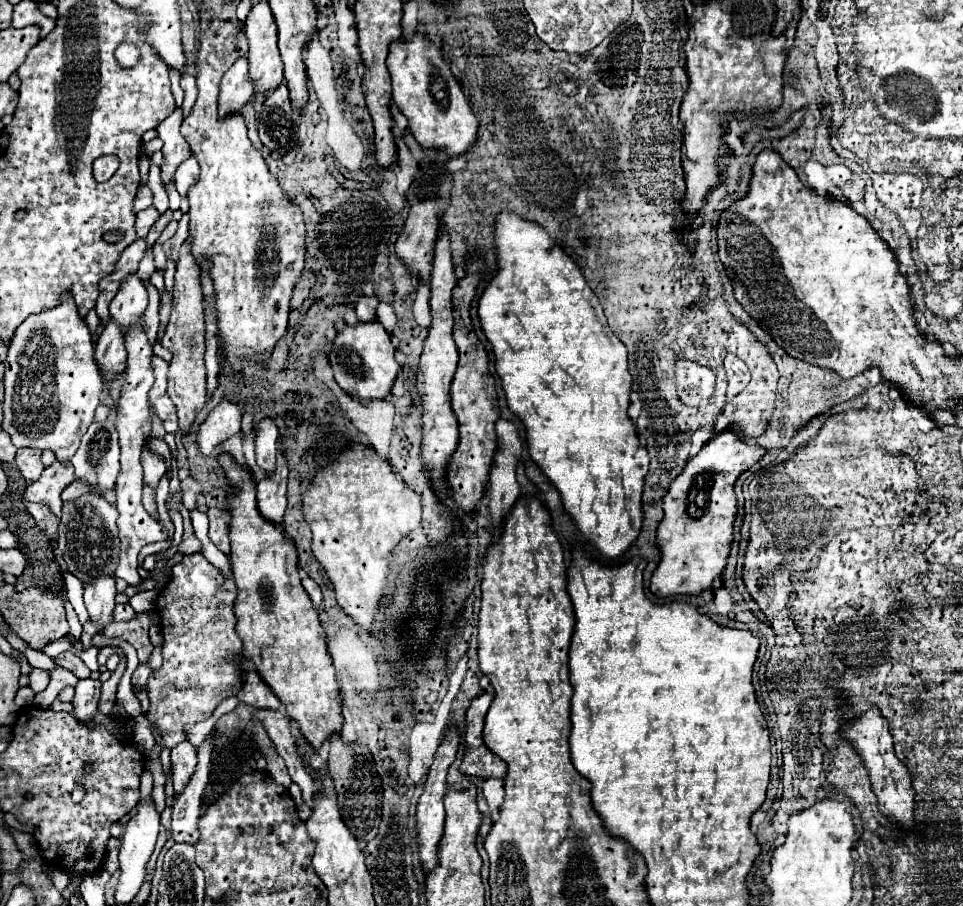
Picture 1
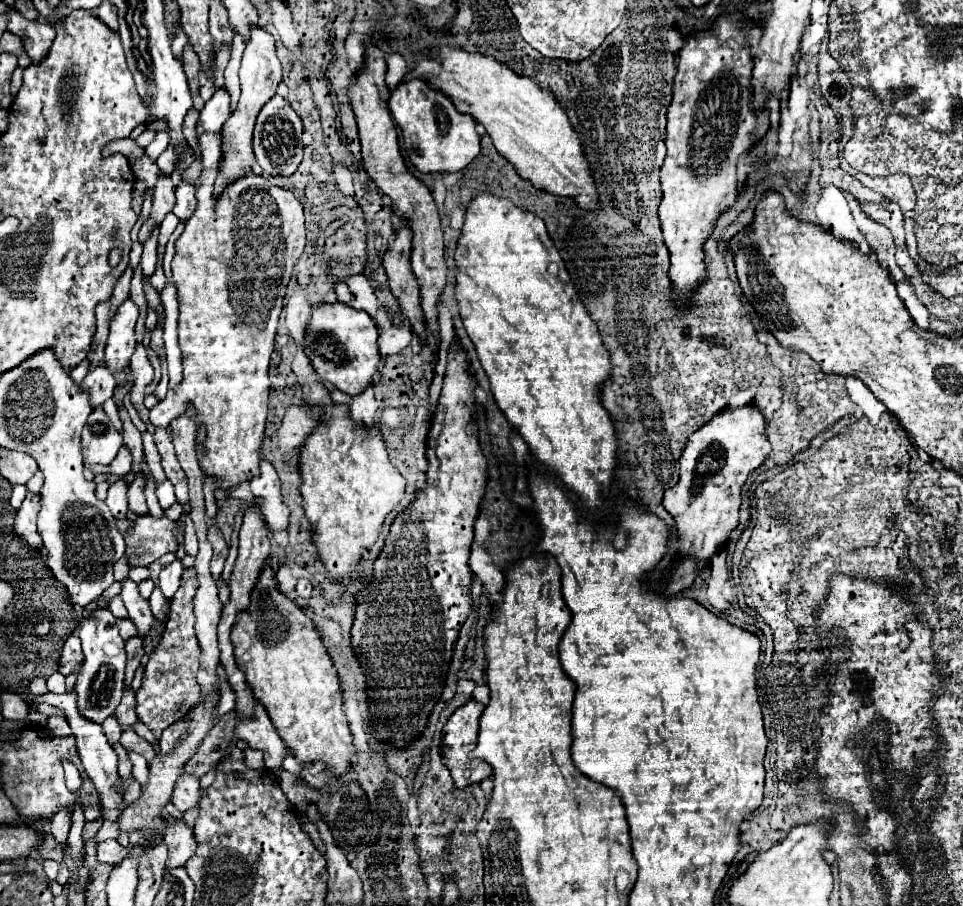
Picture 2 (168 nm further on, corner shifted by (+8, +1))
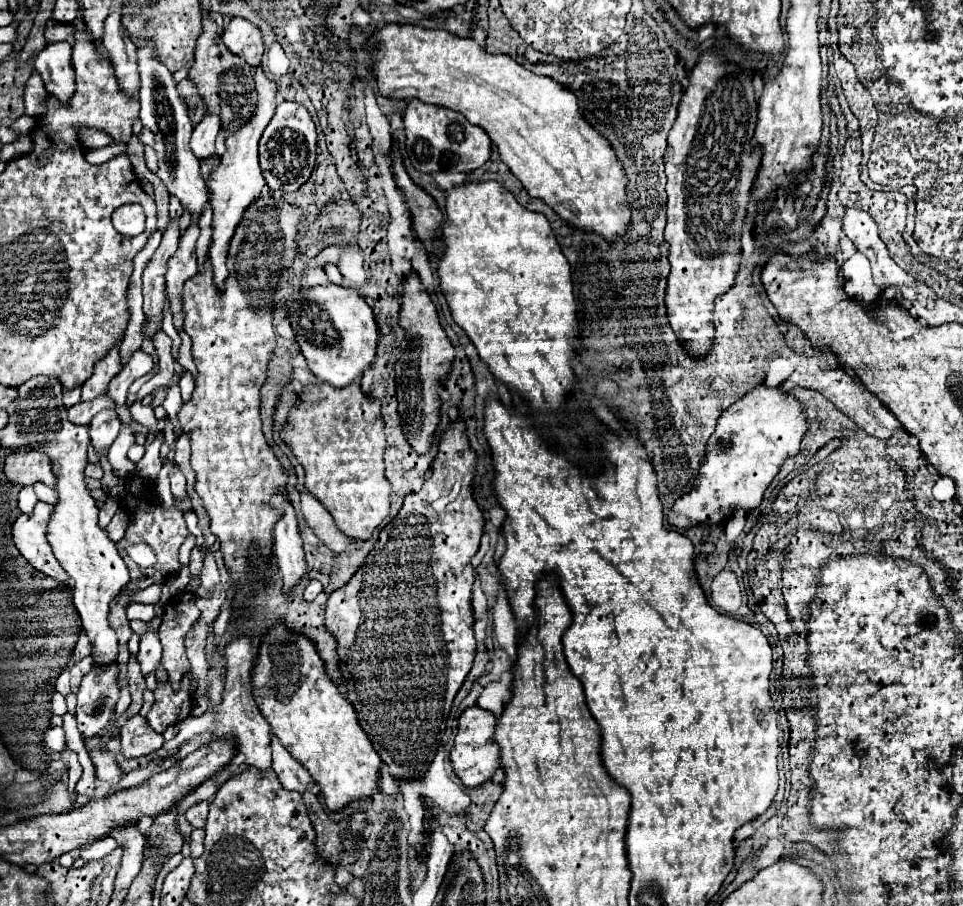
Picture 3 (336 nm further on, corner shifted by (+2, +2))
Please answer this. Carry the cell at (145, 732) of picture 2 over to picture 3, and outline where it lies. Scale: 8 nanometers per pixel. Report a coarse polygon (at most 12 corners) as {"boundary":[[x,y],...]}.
{"boundary":[[250,635],[226,643],[222,703],[186,717],[170,751],[196,733],[234,737],[246,765],[268,769],[270,725],[250,685]]}

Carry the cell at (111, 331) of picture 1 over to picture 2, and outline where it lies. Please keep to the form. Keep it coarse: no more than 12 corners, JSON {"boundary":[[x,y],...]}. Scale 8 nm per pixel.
{"boundary":[[104,364],[84,378],[90,406],[112,398],[116,380]]}

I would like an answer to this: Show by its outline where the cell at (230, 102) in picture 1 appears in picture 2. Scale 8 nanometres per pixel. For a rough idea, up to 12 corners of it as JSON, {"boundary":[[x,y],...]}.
{"boundary":[[216,90],[204,104],[196,132],[220,132],[230,116],[230,94]]}

